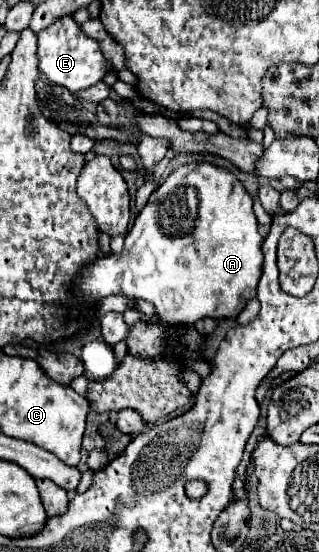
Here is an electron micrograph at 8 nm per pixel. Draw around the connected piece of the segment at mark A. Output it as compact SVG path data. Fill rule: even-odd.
M208 162L204 164L198 164L194 170L188 172L190 166L186 166L184 170L184 176L182 176L182 168L174 170L166 182L162 186L158 186L154 190L154 194L150 196L148 204L140 210L140 214L136 216L134 220L134 226L132 230L126 234L126 242L124 242L124 250L122 254L118 256L110 256L110 258L98 258L94 260L92 264L84 266L82 272L80 272L80 278L78 282L74 284L74 292L86 300L86 302L98 302L100 298L106 298L110 294L126 294L126 296L132 296L132 298L142 298L150 304L154 304L158 316L162 322L166 322L171 326L176 324L196 324L198 320L202 318L214 318L214 320L234 320L238 318L238 314L242 312L242 308L248 304L248 300L256 298L256 286L258 286L258 280L260 280L260 274L262 274L262 236L258 234L258 226L256 226L256 216L252 212L252 198L250 194L244 190L244 186L226 170L222 168L216 168Z

